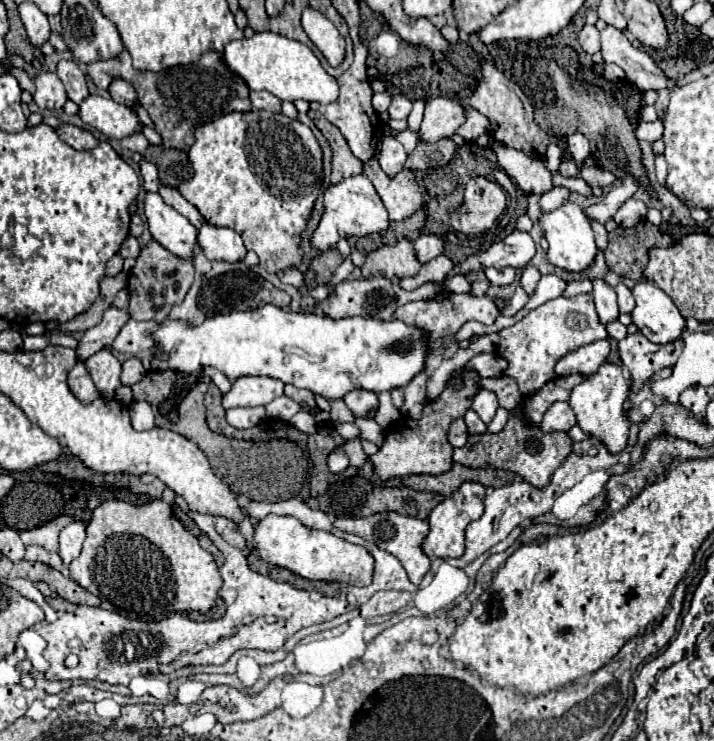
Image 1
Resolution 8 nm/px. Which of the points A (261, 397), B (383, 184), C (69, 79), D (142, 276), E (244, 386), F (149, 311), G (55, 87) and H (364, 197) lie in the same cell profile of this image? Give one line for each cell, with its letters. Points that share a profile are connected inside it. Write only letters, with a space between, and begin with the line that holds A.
A E
B
C
D F
G
H

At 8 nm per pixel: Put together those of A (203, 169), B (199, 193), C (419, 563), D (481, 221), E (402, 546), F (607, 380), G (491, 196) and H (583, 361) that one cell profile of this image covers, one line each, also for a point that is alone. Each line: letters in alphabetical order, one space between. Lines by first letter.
A B
C E
D G
F
H

